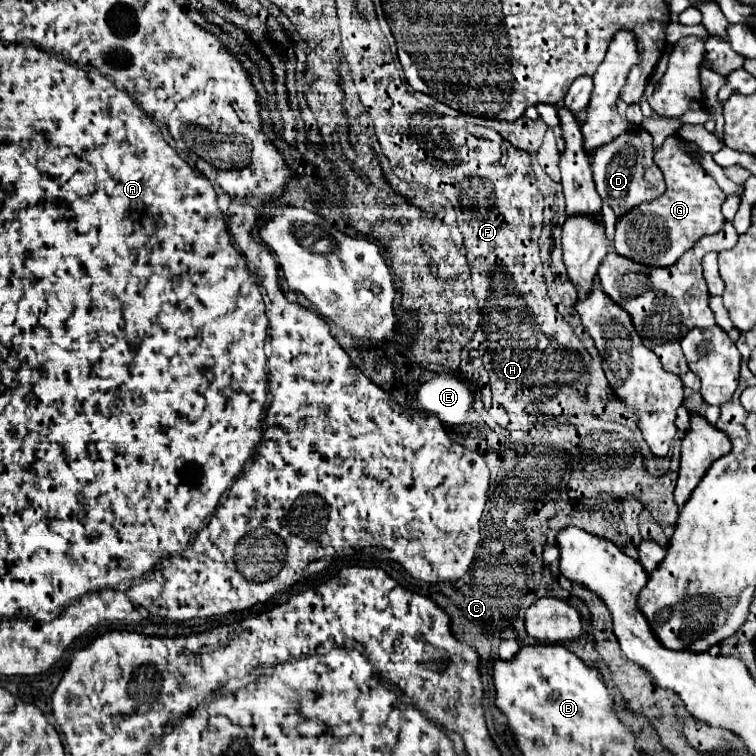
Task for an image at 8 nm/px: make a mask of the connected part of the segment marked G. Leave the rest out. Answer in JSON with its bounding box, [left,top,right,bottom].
[616,137,726,267]

